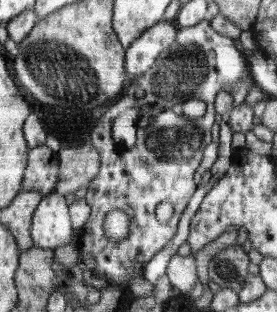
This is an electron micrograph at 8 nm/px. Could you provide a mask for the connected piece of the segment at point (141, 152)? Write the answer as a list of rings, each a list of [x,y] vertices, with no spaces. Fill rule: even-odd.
[[[203,19],[196,25],[179,28],[175,42],[168,49],[161,51],[153,66],[132,81],[129,94],[125,94],[119,102],[113,104],[97,122],[91,134],[91,144],[93,149],[99,152],[100,170],[91,182],[88,182],[85,200],[91,208],[91,215],[81,230],[82,242],[79,243],[81,246],[78,246],[78,250],[94,256],[97,267],[93,271],[109,284],[121,284],[127,277],[135,278],[137,267],[144,269],[145,264],[175,237],[181,212],[187,208],[187,203],[197,188],[194,173],[202,162],[203,150],[212,142],[211,128],[218,122],[214,100],[225,86],[241,80],[245,70],[248,70],[247,59],[245,54],[235,47],[235,40],[213,30],[209,20]],[[129,108],[140,108],[140,118],[137,122],[136,144],[125,150],[114,144],[111,128],[117,116]],[[163,202],[173,204],[173,215],[167,223],[157,221],[154,211]],[[111,210],[122,210],[129,218],[128,234],[120,242],[108,240],[103,226],[105,216]]]

